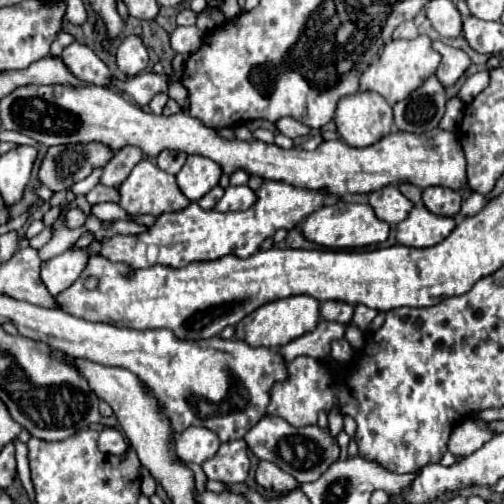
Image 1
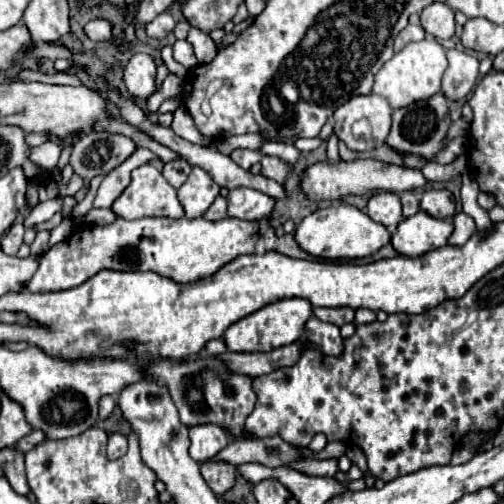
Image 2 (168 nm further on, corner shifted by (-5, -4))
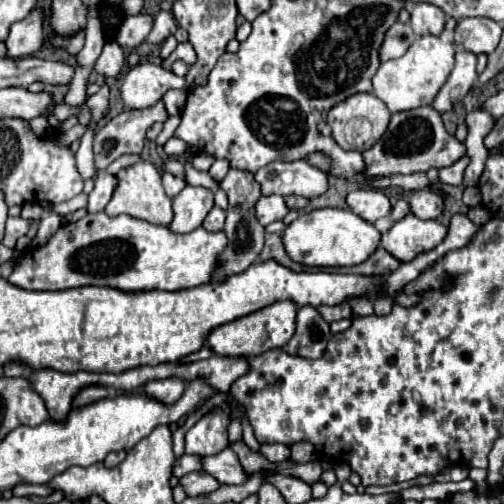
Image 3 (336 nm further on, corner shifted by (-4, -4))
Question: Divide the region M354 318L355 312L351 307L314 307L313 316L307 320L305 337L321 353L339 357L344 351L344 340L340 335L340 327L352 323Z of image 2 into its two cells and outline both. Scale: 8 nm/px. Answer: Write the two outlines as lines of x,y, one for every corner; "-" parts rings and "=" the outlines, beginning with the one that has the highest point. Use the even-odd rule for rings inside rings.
314,307
313,316
319,319
319,321
323,321
323,323
343,327
343,325
354,321
355,312
351,307
=
315,316
307,320
305,328
305,337
312,342
313,347
318,348
321,353
339,357
344,351
344,340
340,335
340,327
323,323

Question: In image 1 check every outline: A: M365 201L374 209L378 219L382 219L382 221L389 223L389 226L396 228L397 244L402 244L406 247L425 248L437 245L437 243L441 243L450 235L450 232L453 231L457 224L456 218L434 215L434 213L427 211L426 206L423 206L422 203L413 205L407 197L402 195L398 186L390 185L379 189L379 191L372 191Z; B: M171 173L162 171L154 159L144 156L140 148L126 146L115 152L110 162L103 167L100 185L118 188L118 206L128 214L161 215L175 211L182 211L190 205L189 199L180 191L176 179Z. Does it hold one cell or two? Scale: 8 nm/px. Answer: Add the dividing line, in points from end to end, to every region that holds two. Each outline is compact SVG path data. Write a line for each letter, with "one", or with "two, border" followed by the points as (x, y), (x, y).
A: two, border (413, 205), (406, 216), (394, 226)
B: two, border (146, 157), (142, 158), (131, 169), (118, 188)

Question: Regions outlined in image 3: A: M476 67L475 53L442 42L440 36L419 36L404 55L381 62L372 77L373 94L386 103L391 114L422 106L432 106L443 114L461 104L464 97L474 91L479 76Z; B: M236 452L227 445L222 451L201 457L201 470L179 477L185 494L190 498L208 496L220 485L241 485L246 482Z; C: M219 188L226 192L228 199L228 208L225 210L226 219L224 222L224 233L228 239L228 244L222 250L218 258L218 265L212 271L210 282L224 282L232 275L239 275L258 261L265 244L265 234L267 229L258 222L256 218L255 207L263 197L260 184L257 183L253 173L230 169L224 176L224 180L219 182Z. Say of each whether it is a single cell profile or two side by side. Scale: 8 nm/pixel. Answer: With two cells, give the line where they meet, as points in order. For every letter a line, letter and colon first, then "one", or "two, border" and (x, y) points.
A: two, border (456, 47), (454, 50), (453, 66), (443, 85), (430, 102), (431, 105)
B: two, border (201, 470), (208, 472), (221, 483)
C: one

